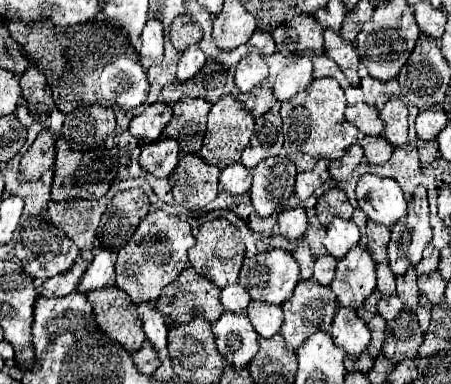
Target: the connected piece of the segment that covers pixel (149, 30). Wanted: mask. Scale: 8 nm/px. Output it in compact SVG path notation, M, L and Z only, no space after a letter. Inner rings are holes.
M148 20L142 30L142 48L140 62L148 70L150 64L162 64L164 60L164 42L162 42L162 24L158 20Z

